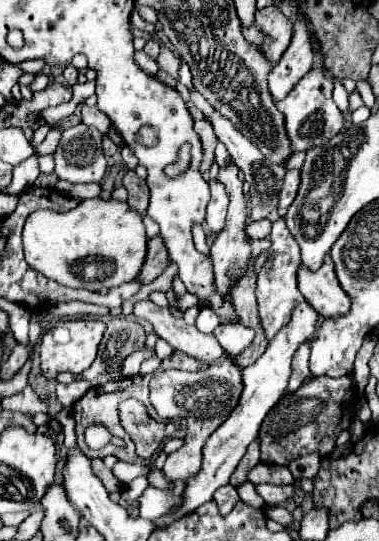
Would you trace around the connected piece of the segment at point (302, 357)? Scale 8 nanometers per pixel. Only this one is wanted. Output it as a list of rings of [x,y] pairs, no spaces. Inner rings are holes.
[[[304,343],[300,345],[300,349],[296,351],[294,355],[294,363],[292,363],[292,375],[290,375],[290,391],[288,393],[294,393],[302,383],[304,379],[310,377],[310,369],[308,369],[308,355],[310,355],[310,345]]]

